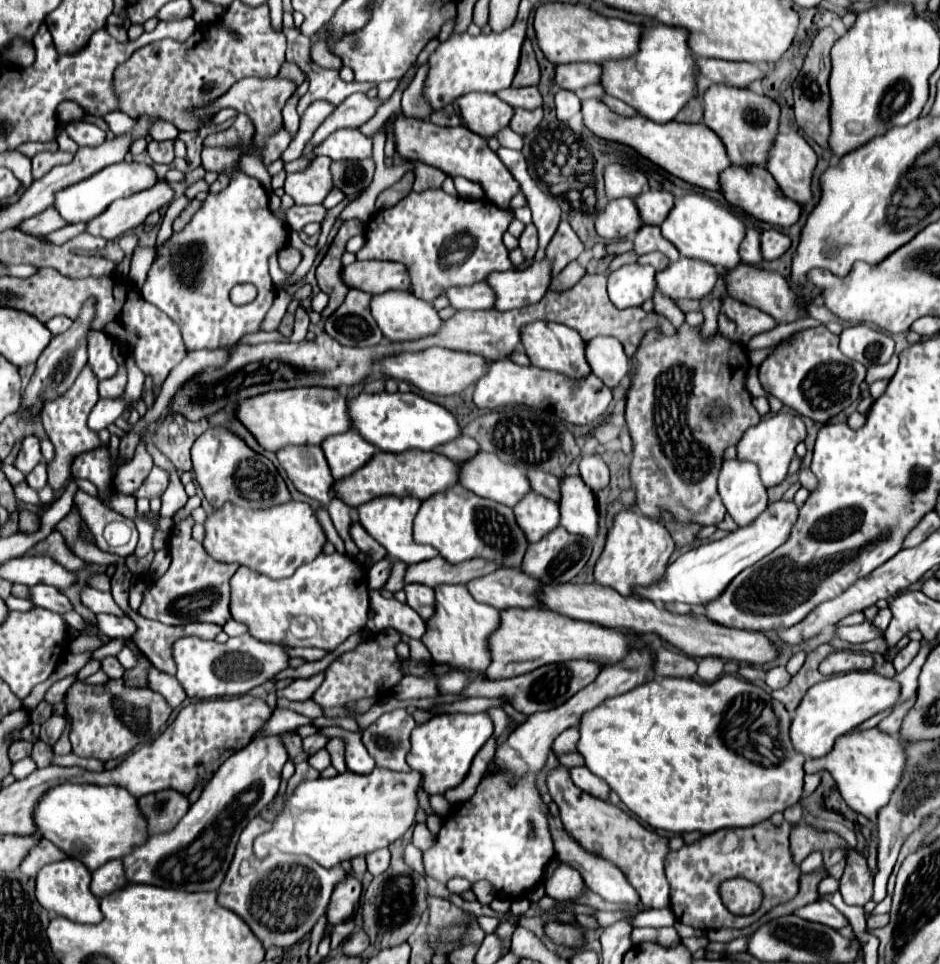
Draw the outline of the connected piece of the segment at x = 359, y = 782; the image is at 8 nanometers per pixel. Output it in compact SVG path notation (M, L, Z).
M380 767L368 775L346 771L332 779L304 781L288 805L276 813L272 831L254 841L254 853L262 859L276 847L282 853L308 855L322 867L334 867L356 855L388 847L414 825L420 785L422 775L418 771L396 773Z

